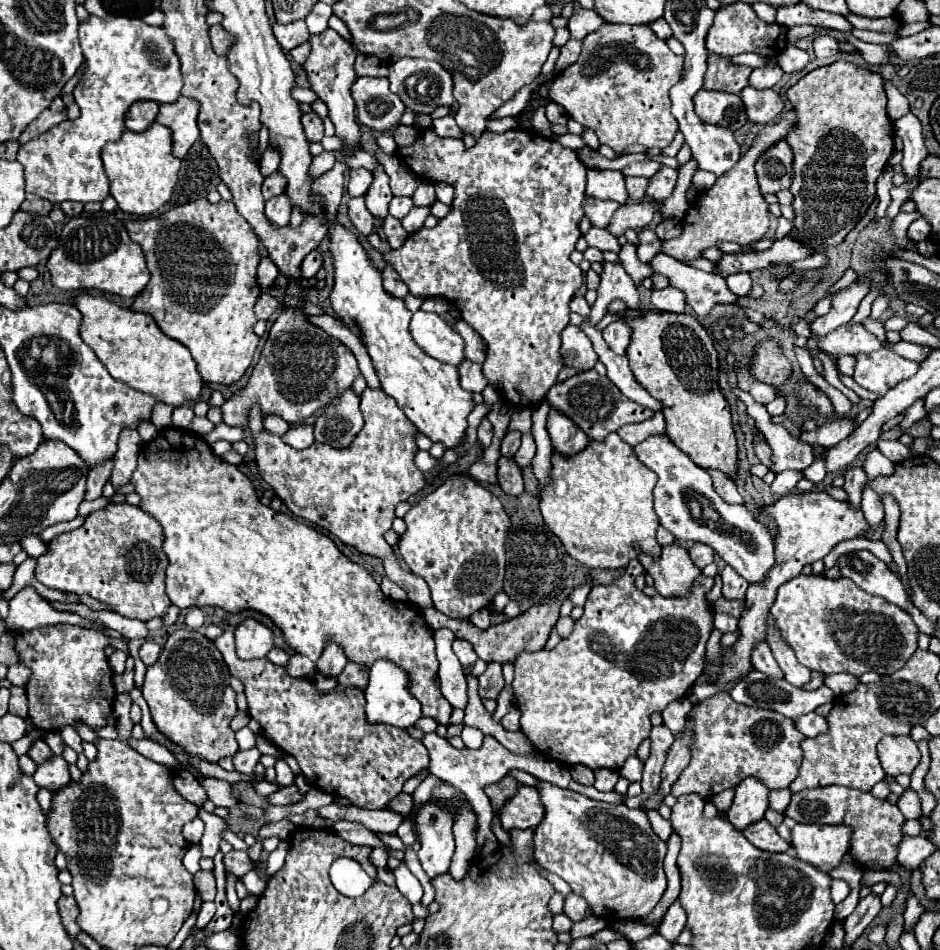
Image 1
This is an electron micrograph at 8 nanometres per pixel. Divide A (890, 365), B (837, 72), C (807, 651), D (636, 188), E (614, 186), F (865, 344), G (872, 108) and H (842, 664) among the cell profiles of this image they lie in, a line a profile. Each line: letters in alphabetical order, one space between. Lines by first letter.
A
B G
C H
D
E
F

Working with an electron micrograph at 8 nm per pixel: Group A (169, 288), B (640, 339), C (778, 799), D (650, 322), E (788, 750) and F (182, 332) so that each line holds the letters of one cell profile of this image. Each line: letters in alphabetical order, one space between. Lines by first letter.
A F
B D
C
E

